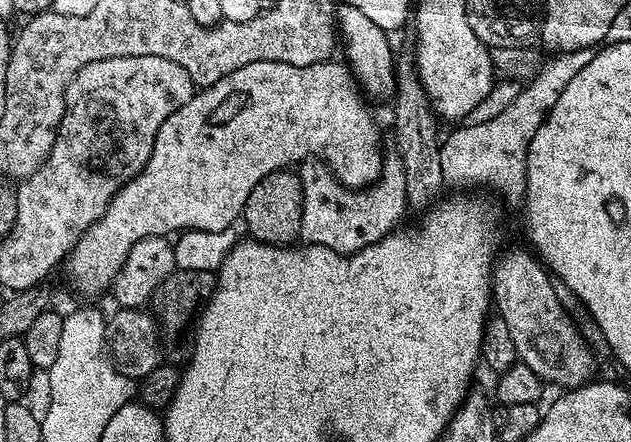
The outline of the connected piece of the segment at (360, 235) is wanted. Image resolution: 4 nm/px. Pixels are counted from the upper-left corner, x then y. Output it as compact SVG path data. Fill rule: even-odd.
M398 156L384 160L383 171L374 185L362 191L352 191L335 178L322 160L308 159L298 166L299 182L303 188L303 218L300 238L306 244L329 247L342 253L356 253L375 245L388 233L396 232L403 211L408 208L405 171Z

